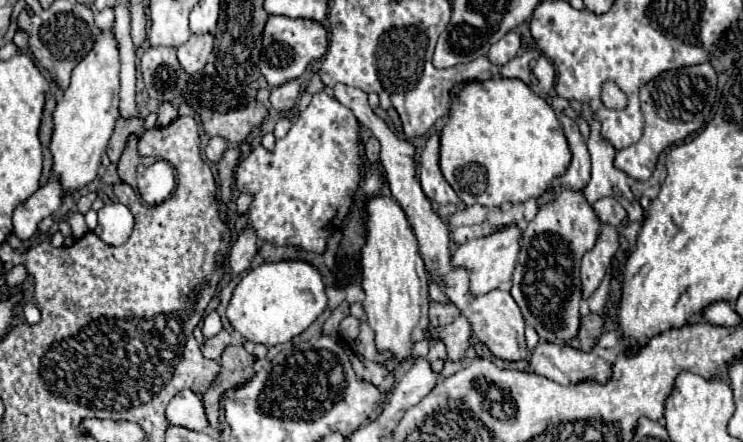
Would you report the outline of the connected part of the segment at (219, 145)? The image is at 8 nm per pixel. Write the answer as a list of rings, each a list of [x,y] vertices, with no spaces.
[[[209,138],[207,146],[205,146],[205,156],[211,162],[217,162],[225,150],[227,150],[227,142],[223,138]]]

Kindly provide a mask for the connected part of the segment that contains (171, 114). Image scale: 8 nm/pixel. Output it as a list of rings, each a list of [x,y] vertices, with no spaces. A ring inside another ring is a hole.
[[[161,102],[157,108],[157,126],[169,126],[177,118],[177,110],[171,102]]]

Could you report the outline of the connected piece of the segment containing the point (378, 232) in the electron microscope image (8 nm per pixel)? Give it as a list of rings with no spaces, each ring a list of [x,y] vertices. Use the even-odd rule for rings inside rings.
[[[373,196],[365,204],[365,246],[361,250],[363,270],[363,308],[367,324],[375,330],[377,348],[391,350],[397,362],[411,358],[411,346],[425,338],[425,326],[429,322],[429,294],[427,294],[427,272],[421,262],[417,240],[409,228],[403,208],[389,196]]]

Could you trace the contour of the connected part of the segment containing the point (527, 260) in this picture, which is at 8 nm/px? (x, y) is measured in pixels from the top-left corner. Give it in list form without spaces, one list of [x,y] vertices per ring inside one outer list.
[[[559,116],[559,122],[563,126],[573,158],[565,174],[559,178],[561,190],[555,200],[543,204],[523,232],[521,252],[509,290],[509,294],[521,308],[525,322],[539,334],[541,340],[553,344],[563,344],[575,338],[579,332],[579,304],[583,300],[579,266],[583,254],[595,246],[601,226],[593,206],[583,194],[583,188],[589,184],[589,154],[585,150],[585,140],[581,138],[575,120]]]

